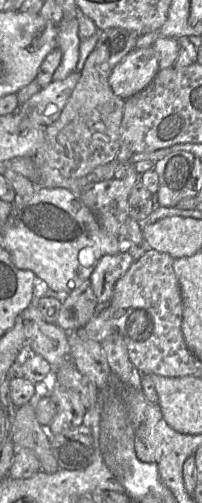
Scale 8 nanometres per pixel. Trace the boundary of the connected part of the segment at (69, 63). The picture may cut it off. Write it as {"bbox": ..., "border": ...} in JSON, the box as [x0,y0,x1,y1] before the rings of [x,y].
{"bbox":[52,19,79,81],"border":[[[62,19],[58,24],[57,47],[62,52],[61,63],[55,70],[52,81],[60,81],[75,71],[79,60],[78,20]]]}

